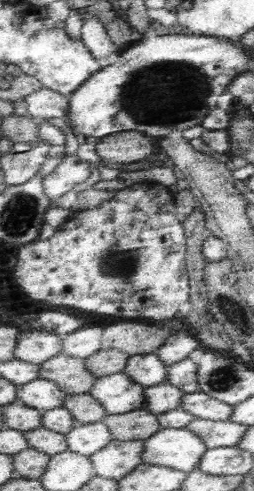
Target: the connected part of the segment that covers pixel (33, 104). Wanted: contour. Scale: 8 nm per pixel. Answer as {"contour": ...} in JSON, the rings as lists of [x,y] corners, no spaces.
{"contour":[[[46,87],[33,91],[24,100],[30,117],[38,121],[54,118],[67,118],[70,114],[70,102],[60,93]]]}

